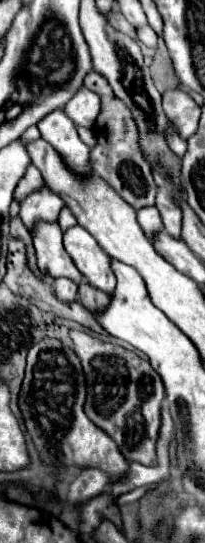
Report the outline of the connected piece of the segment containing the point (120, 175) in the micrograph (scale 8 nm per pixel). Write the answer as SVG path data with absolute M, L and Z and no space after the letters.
M91 71L87 75L85 87L89 87L101 97L101 113L93 127L97 145L91 149L91 159L89 159L93 173L99 173L135 209L153 205L157 195L157 185L151 175L151 165L147 165L147 159L139 149L139 131L135 129L135 119L131 117L131 111L127 109L127 105L123 105L123 101L119 101L119 97L115 97L111 85L107 85L107 79L97 71Z

